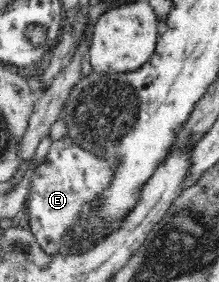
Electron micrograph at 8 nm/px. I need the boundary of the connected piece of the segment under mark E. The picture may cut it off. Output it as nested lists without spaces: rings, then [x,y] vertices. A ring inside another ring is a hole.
[[[63,137],[51,143],[29,191],[32,221],[30,231],[38,244],[43,247],[44,253],[54,255],[61,251],[59,244],[63,239],[65,228],[74,222],[76,213],[82,209],[82,203],[90,201],[98,191],[102,191],[102,187],[110,179],[110,173],[112,169],[108,162],[68,142],[68,138]]]

